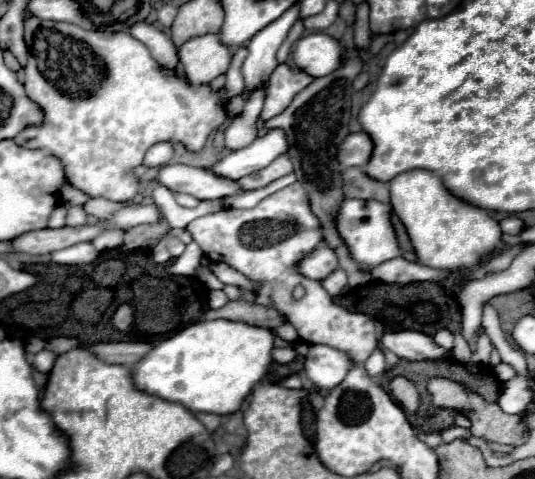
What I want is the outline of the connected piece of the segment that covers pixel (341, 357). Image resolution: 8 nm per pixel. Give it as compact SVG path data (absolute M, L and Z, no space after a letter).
M310 344L304 370L316 388L332 390L346 378L352 366L354 366L354 360L346 352L340 352L330 346Z

